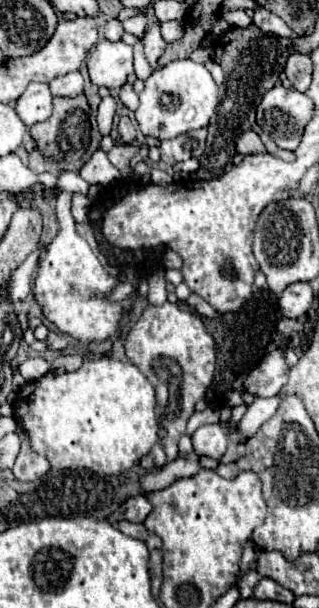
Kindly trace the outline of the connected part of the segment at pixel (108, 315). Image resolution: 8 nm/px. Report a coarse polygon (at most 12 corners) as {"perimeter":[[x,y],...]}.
{"perimeter":[[59,171],[61,231],[47,245],[33,293],[43,315],[79,341],[117,331],[133,297],[75,233],[71,199],[91,185]]}

